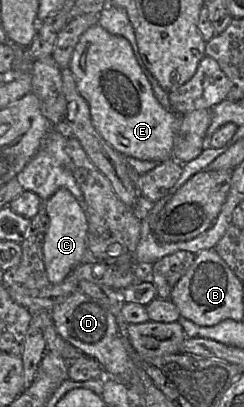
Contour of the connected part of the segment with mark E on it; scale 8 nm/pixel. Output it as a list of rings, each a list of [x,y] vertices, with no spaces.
[[[99,23],[91,26],[80,36],[69,68],[79,92],[89,104],[92,123],[106,142],[126,157],[156,162],[172,158],[180,116],[171,109],[165,109],[158,102],[126,38],[109,33]]]

